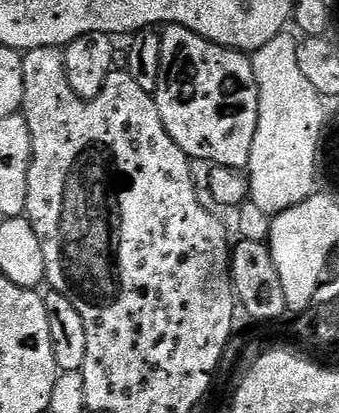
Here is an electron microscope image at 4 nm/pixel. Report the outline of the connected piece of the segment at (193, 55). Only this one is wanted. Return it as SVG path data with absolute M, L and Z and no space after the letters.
M181 25L167 26L159 34L160 39L160 78L156 84L155 98L158 107L158 115L162 117L162 123L170 139L174 141L176 146L189 157L197 162L209 161L207 164L212 167L220 166L226 169L247 170L248 160L250 159L250 151L254 147L254 135L258 131L258 83L254 79L254 71L252 70L252 59L247 52L239 49L228 49L224 45L219 45L213 41L207 41L202 35L198 35L194 31L190 31Z

